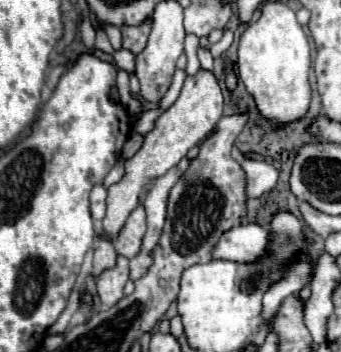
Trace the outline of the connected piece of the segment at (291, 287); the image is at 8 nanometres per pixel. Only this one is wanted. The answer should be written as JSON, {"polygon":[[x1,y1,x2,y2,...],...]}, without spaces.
{"polygon":[[301,255,301,259,287,269,287,277,265,293,263,297,263,317,269,319,281,305,281,301,293,293,299,293,307,283,311,281,311,263,307,255]]}

